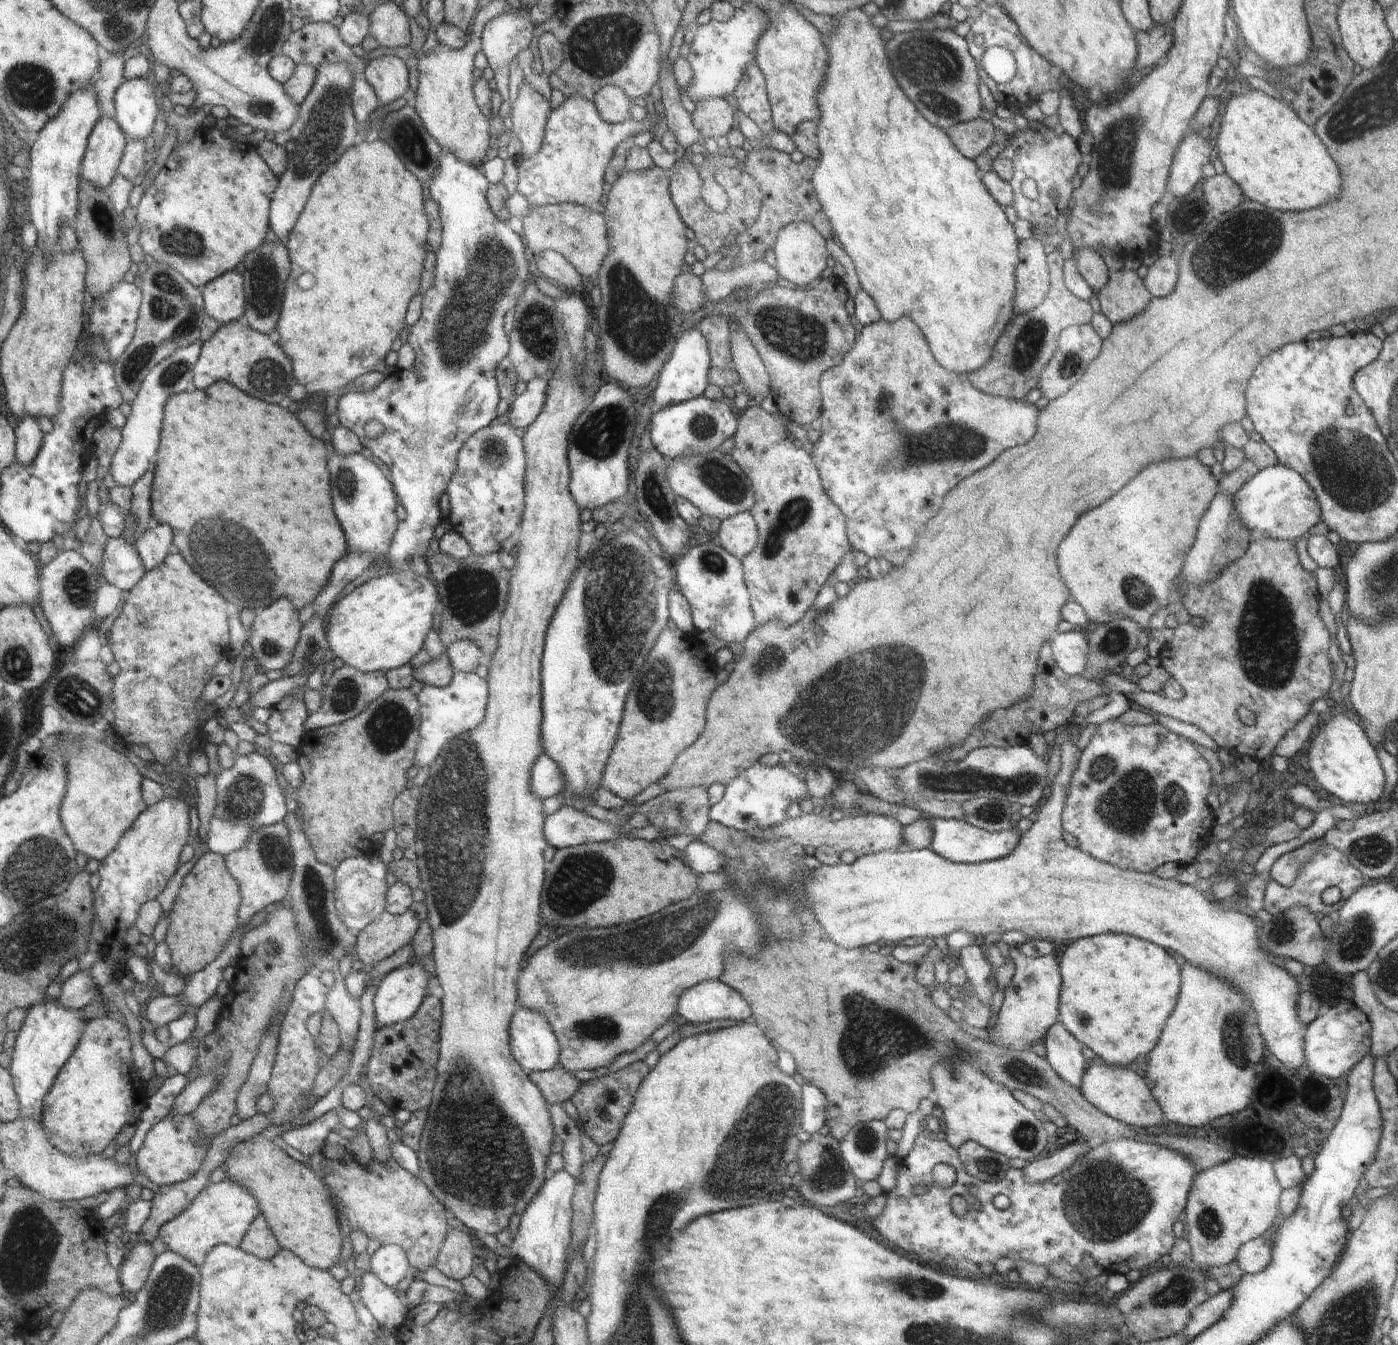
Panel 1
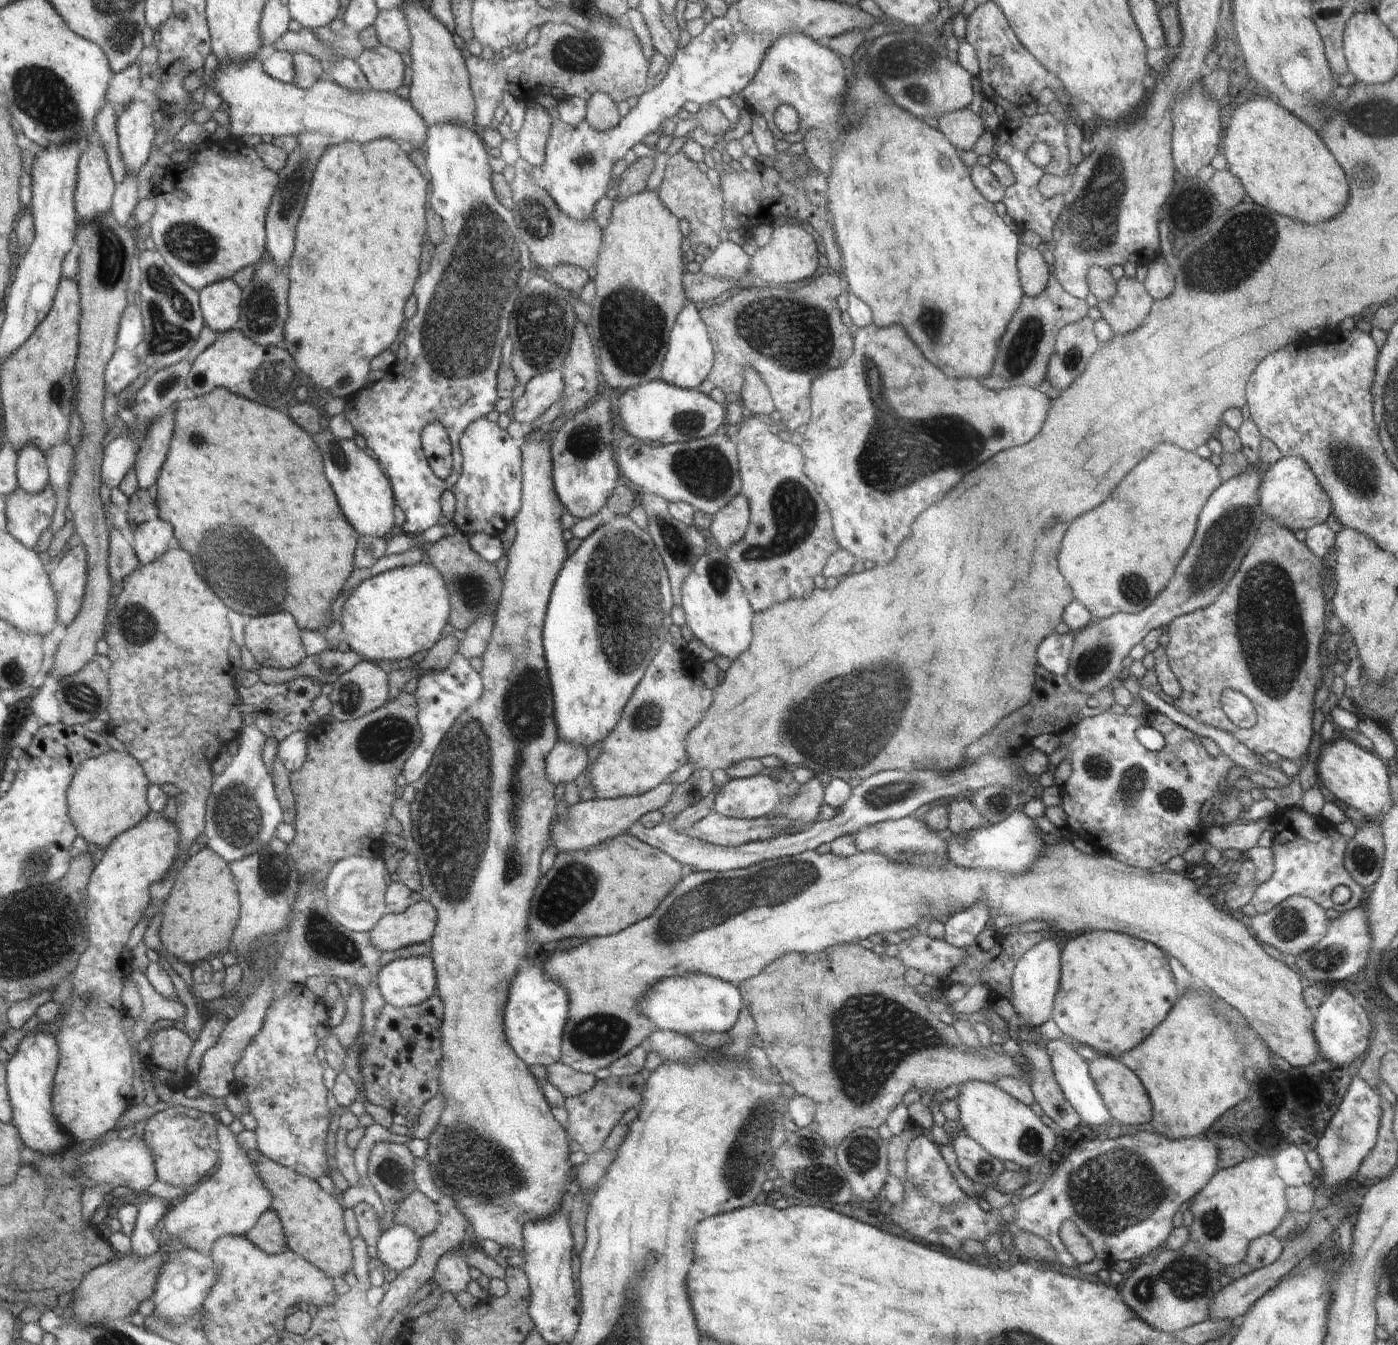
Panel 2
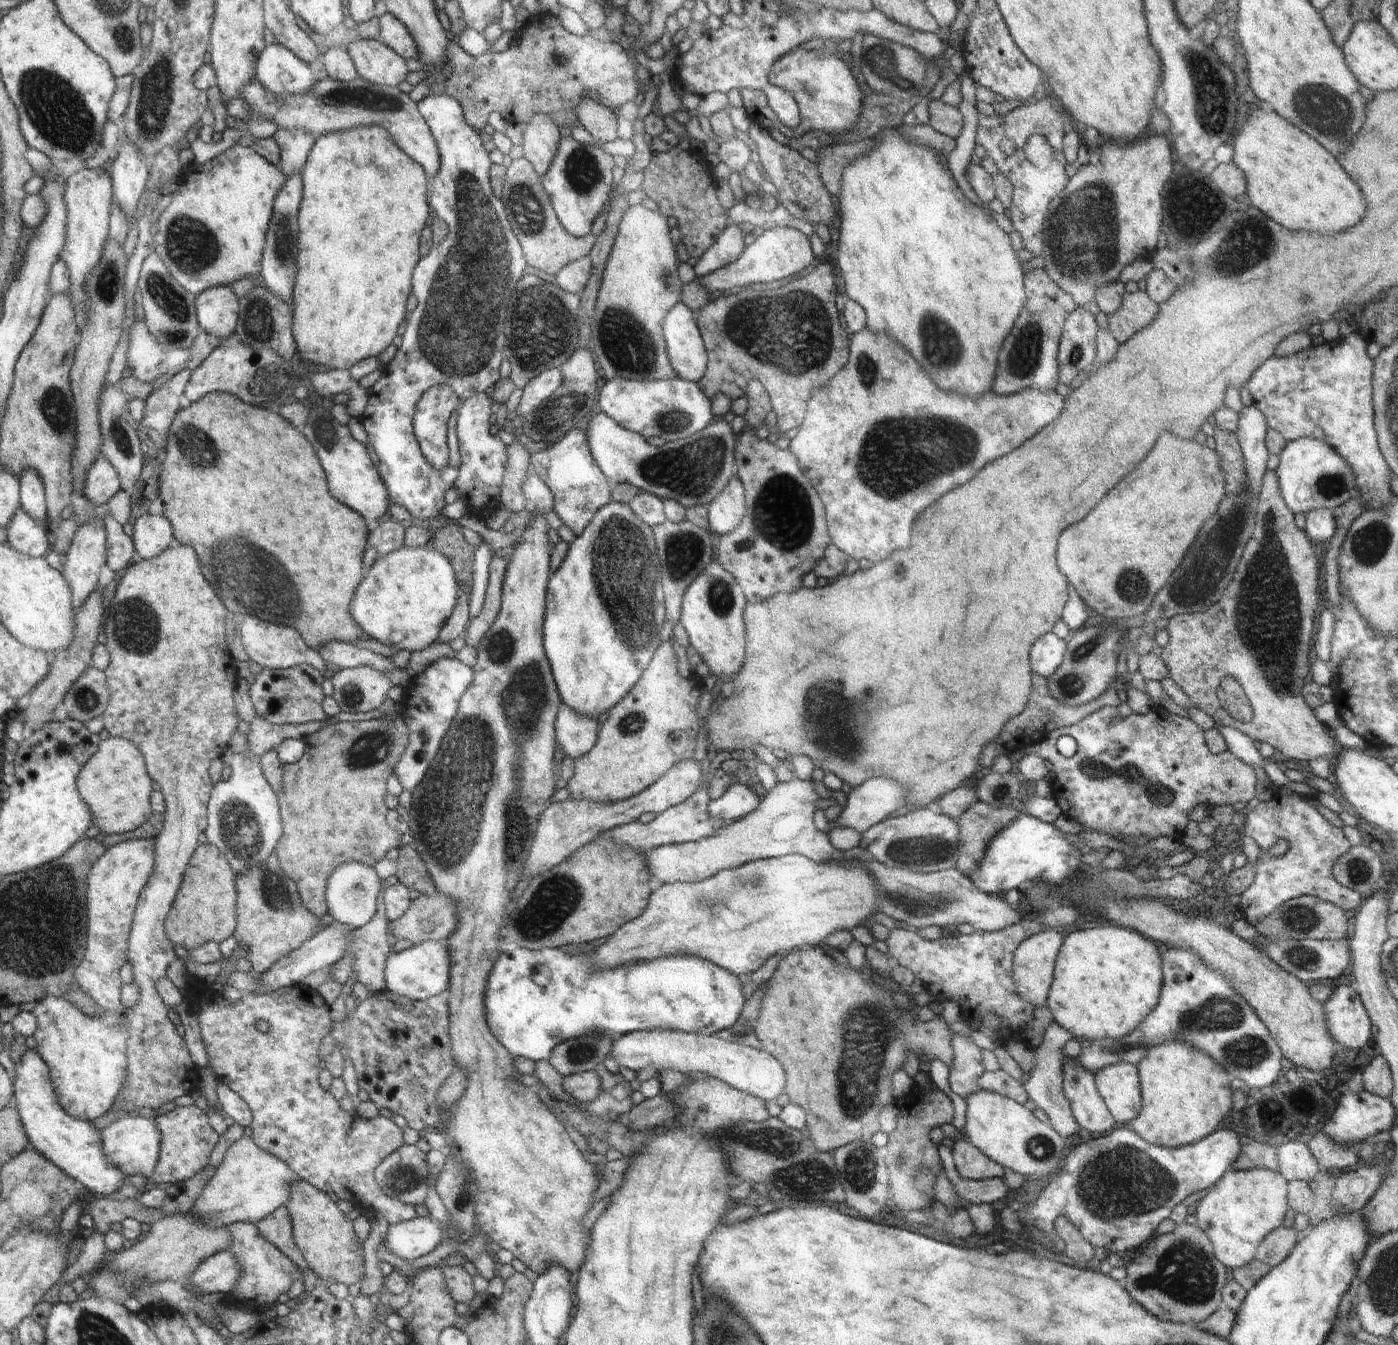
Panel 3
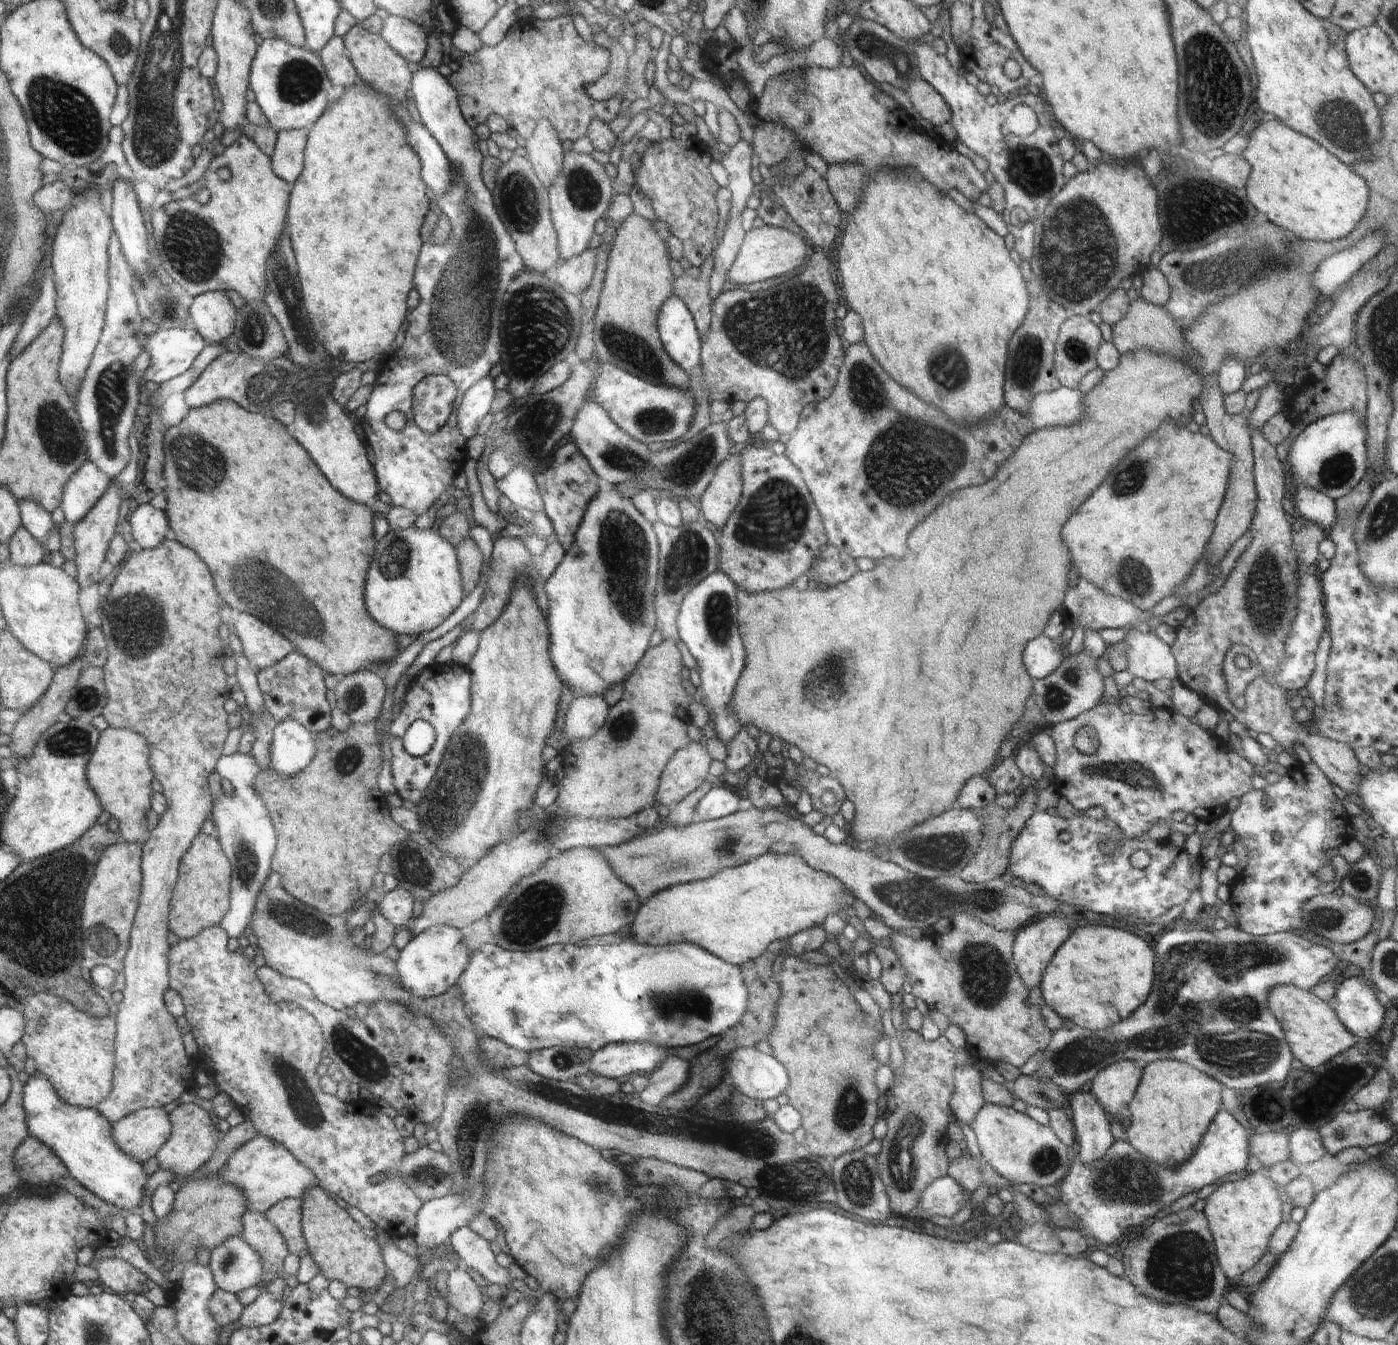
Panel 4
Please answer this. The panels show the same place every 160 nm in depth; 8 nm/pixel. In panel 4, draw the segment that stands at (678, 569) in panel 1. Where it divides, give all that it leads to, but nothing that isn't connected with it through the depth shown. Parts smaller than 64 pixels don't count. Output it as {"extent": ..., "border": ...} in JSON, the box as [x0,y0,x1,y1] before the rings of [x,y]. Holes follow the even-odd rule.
{"extent":[676,570,746,741],"border":[[[716,570],[706,575],[683,596],[676,619],[679,638],[694,656],[702,676],[698,695],[716,716],[716,725],[713,723],[712,727],[718,731],[720,740],[728,741],[737,735],[740,727],[737,720],[729,715],[729,702],[746,662],[741,633],[738,632],[740,622],[737,620],[737,589],[737,585],[725,572]]]}

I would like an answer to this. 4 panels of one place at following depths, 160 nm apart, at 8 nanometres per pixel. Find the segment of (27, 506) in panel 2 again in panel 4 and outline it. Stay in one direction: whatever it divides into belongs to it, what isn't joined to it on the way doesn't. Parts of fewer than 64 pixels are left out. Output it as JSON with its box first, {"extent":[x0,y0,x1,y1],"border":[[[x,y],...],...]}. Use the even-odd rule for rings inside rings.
{"extent":[11,525,47,565],"border":[[[22,525],[11,538],[12,560],[19,565],[35,565],[46,560],[47,545],[26,525]]]}

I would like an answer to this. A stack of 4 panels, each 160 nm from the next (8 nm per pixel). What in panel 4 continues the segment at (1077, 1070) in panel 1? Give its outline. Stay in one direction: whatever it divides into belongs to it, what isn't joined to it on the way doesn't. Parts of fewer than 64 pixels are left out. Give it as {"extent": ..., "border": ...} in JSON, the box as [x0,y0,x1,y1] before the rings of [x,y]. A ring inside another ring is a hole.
{"extent":[1068,1092,1115,1164],"border":[[[1077,1092],[1069,1096],[1068,1106],[1075,1136],[1080,1146],[1076,1160],[1087,1164],[1101,1159],[1115,1141],[1110,1123],[1093,1093]]]}

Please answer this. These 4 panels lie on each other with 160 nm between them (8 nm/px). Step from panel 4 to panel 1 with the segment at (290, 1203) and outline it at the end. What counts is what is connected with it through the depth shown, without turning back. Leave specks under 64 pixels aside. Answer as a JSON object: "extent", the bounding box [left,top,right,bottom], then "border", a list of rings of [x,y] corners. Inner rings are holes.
{"extent":[240,1214,282,1259],"border":[[[261,1214],[253,1220],[253,1224],[249,1228],[248,1234],[245,1235],[244,1241],[240,1244],[240,1248],[244,1252],[261,1259],[272,1259],[282,1250],[280,1242],[274,1236],[266,1217]]]}

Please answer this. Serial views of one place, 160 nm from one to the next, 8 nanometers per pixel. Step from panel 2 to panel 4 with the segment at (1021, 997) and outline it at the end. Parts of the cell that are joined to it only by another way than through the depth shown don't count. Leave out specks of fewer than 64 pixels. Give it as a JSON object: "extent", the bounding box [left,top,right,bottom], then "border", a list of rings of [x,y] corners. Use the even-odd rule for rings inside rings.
{"extent":[1013,913,1069,989],"border":[[[1055,913],[1041,916],[1018,930],[1016,946],[1013,948],[1014,960],[1021,979],[1031,989],[1041,984],[1050,960],[1052,960],[1053,956],[1069,937],[1069,922],[1069,918],[1066,919],[1064,916]]]}

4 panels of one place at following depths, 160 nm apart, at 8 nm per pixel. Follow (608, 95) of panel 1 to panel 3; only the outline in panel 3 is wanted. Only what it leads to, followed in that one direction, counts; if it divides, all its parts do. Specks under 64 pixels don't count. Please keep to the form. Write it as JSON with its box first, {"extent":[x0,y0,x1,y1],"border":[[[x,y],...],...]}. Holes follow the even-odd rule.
{"extent":[576,98,617,142],"border":[[[584,98],[576,106],[576,120],[584,126],[596,140],[612,142],[617,139],[616,117],[612,109],[598,100]]]}

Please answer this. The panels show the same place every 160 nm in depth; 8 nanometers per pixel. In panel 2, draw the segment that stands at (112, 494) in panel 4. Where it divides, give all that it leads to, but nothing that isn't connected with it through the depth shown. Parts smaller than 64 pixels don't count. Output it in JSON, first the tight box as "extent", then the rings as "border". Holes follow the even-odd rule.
{"extent":[51,544,89,628],"border":[[[84,544],[62,556],[57,566],[51,566],[51,581],[58,595],[59,622],[67,628],[81,614],[89,587],[89,552]]]}

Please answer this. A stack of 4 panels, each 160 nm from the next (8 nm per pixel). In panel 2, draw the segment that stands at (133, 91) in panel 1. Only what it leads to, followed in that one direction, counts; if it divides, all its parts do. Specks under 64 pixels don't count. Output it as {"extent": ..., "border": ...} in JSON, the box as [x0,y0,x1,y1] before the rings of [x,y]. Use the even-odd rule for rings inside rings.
{"extent":[119,100,154,174],"border":[[[132,100],[119,117],[119,137],[124,160],[129,170],[138,174],[154,145],[152,110],[144,101]]]}

